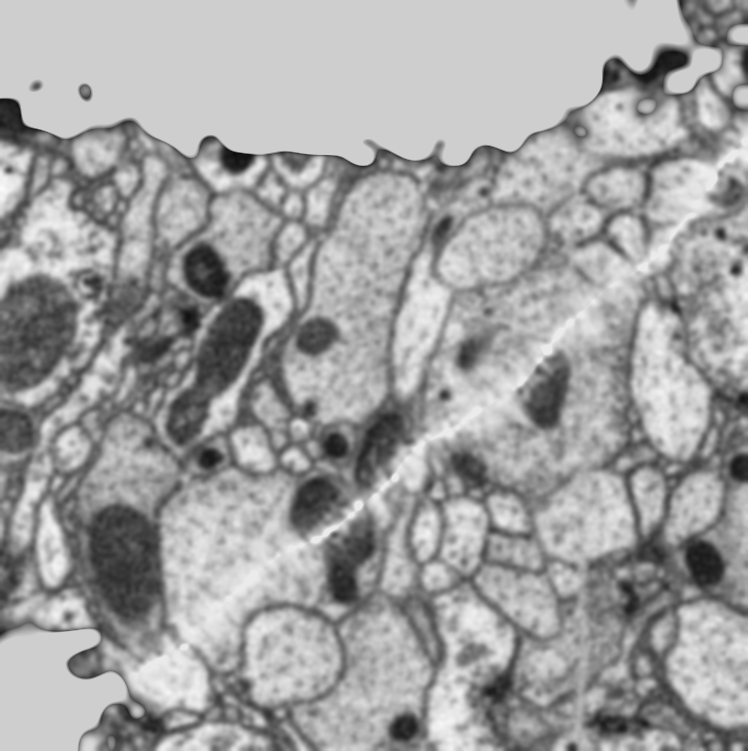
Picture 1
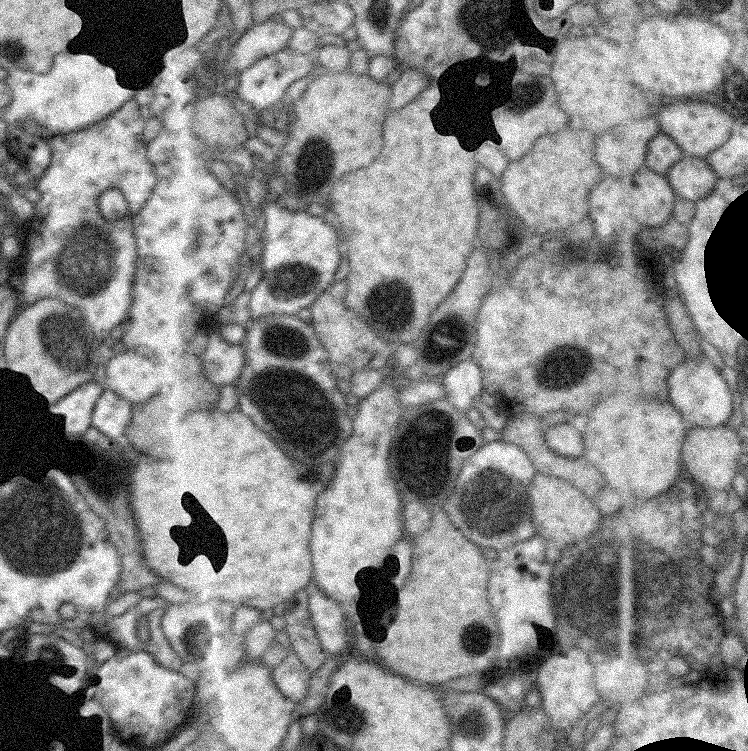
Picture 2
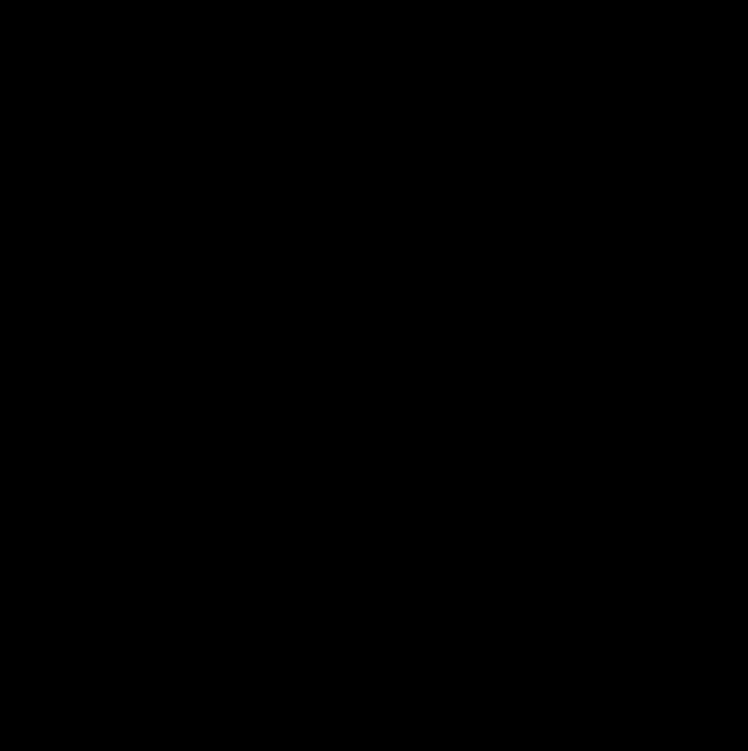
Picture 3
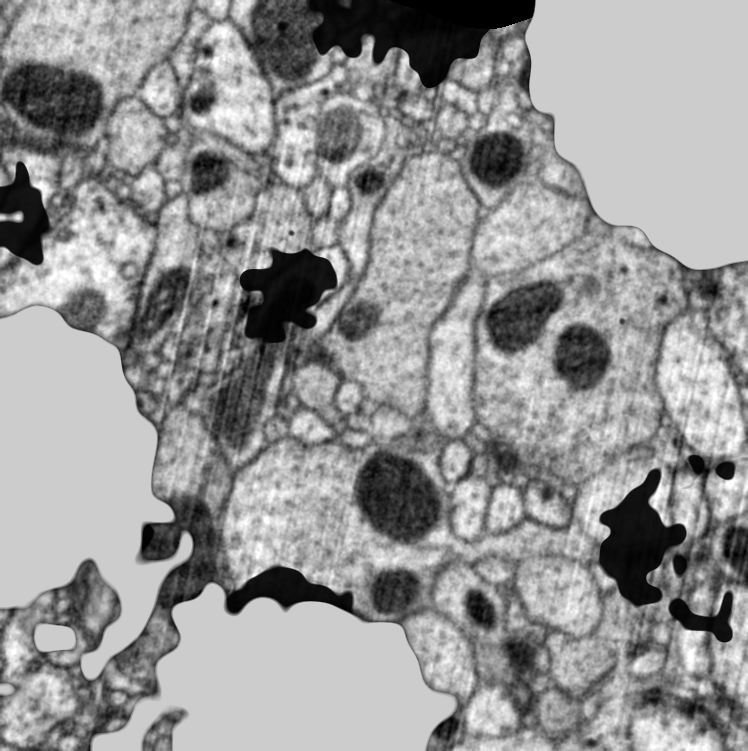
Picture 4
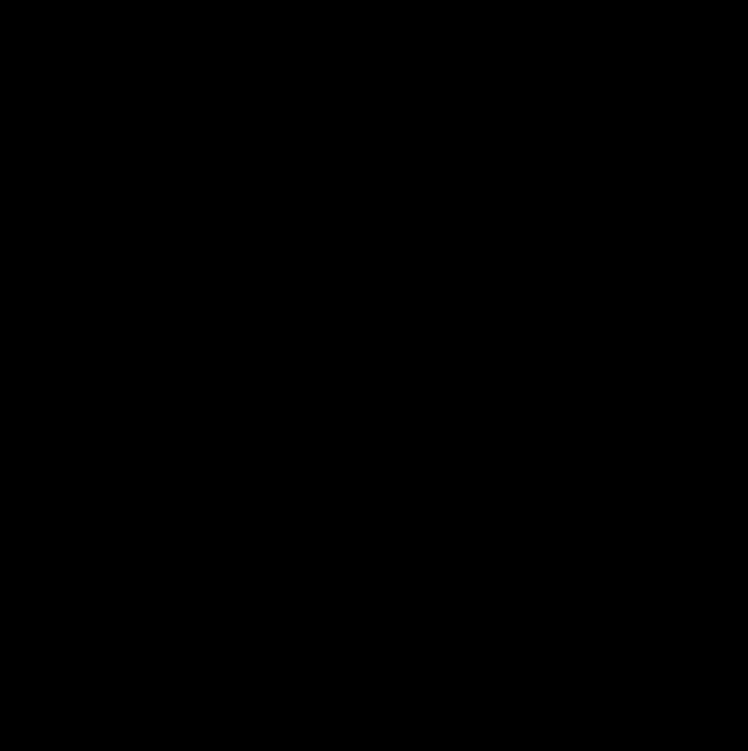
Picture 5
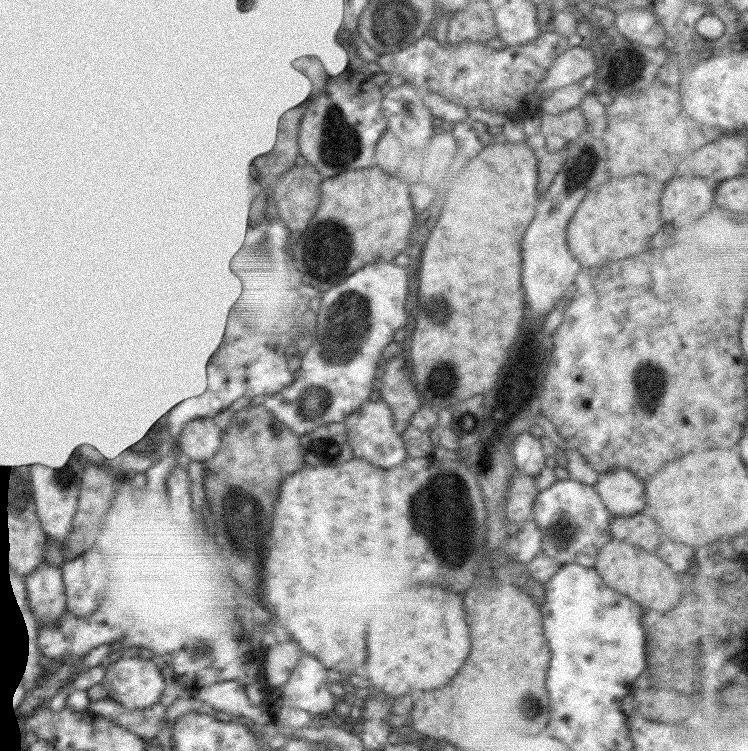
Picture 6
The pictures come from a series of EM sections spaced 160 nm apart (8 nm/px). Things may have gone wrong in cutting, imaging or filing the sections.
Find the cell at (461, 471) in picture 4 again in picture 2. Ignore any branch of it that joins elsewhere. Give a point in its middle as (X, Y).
(463, 384)

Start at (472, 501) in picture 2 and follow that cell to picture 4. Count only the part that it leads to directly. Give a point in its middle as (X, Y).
(507, 509)

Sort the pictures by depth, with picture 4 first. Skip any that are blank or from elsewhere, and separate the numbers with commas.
4, 1, 6, 2

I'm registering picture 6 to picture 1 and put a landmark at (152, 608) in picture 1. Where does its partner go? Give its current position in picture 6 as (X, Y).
(288, 600)

